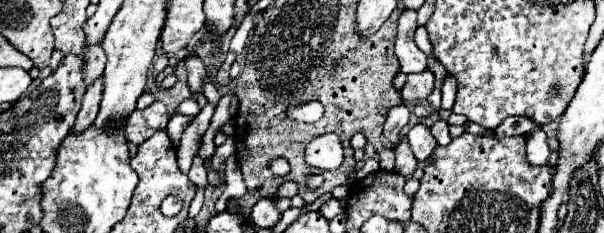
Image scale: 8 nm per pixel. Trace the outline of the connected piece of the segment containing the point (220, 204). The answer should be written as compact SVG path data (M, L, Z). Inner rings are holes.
M231 156L225 162L225 178L227 178L227 186L225 186L225 192L219 196L219 200L215 204L215 212L223 212L227 208L227 200L229 198L241 198L247 192L235 156Z

